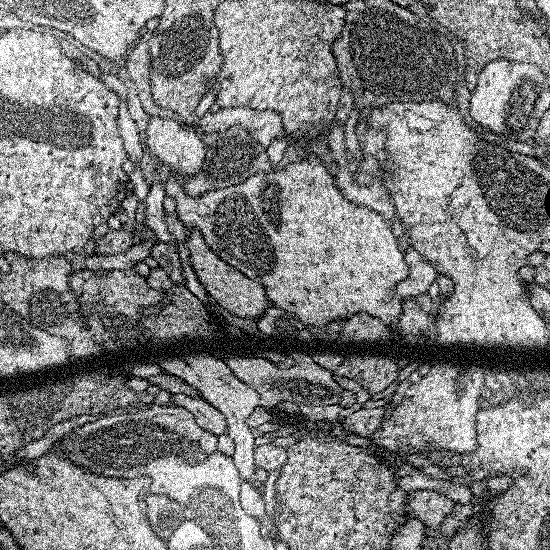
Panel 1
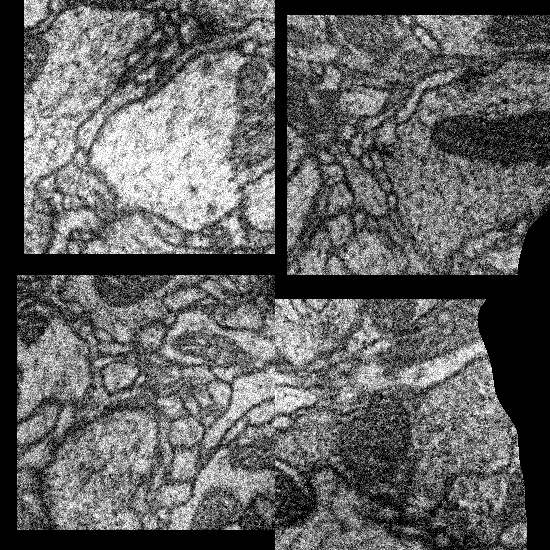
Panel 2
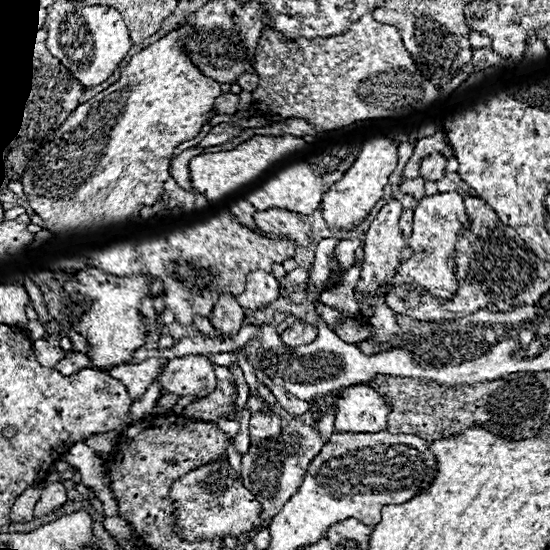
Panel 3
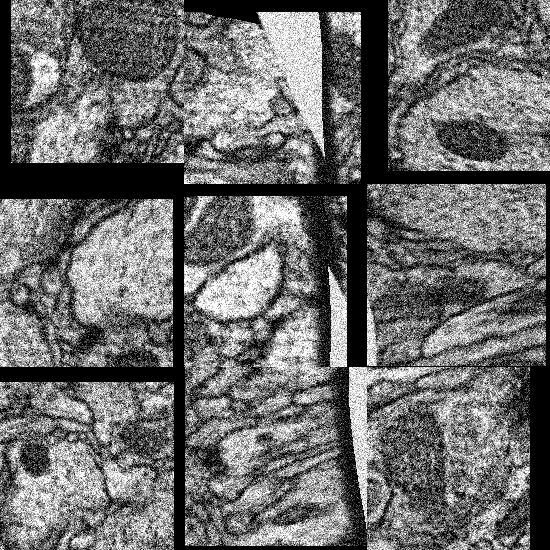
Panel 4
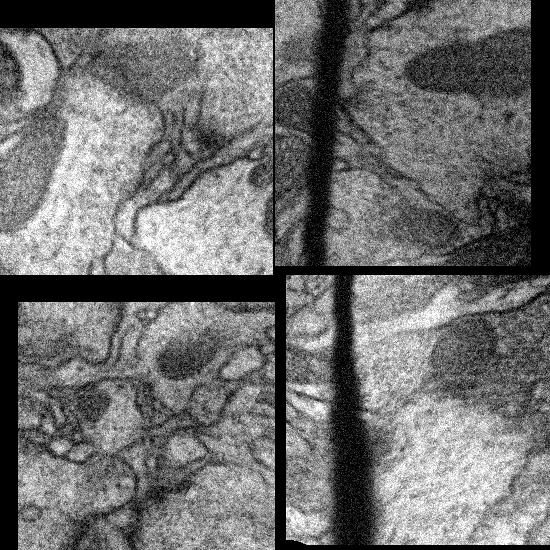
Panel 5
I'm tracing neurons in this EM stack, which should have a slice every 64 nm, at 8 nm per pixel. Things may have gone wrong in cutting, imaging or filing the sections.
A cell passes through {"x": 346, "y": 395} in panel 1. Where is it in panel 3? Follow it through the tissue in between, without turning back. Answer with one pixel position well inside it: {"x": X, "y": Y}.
{"x": 230, "y": 316}

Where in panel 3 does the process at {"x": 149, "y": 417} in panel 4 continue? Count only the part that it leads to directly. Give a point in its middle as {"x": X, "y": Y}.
{"x": 262, "y": 288}

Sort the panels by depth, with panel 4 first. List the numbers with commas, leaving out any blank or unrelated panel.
4, 1, 2, 5, 3

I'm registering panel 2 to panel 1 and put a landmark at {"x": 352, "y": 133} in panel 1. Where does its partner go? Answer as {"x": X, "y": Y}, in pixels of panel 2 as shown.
{"x": 171, "y": 32}

